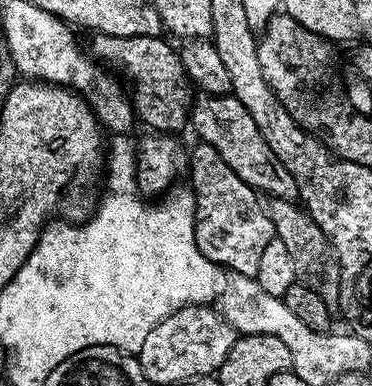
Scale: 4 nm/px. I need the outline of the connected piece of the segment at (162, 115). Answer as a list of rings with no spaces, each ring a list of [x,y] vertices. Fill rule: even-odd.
[[[97,33],[91,38],[91,56],[105,66],[121,69],[132,80],[130,102],[135,116],[149,125],[149,130],[160,135],[176,135],[190,121],[190,110],[194,104],[194,93],[190,88],[188,74],[184,72],[179,52],[159,37],[115,37]]]

